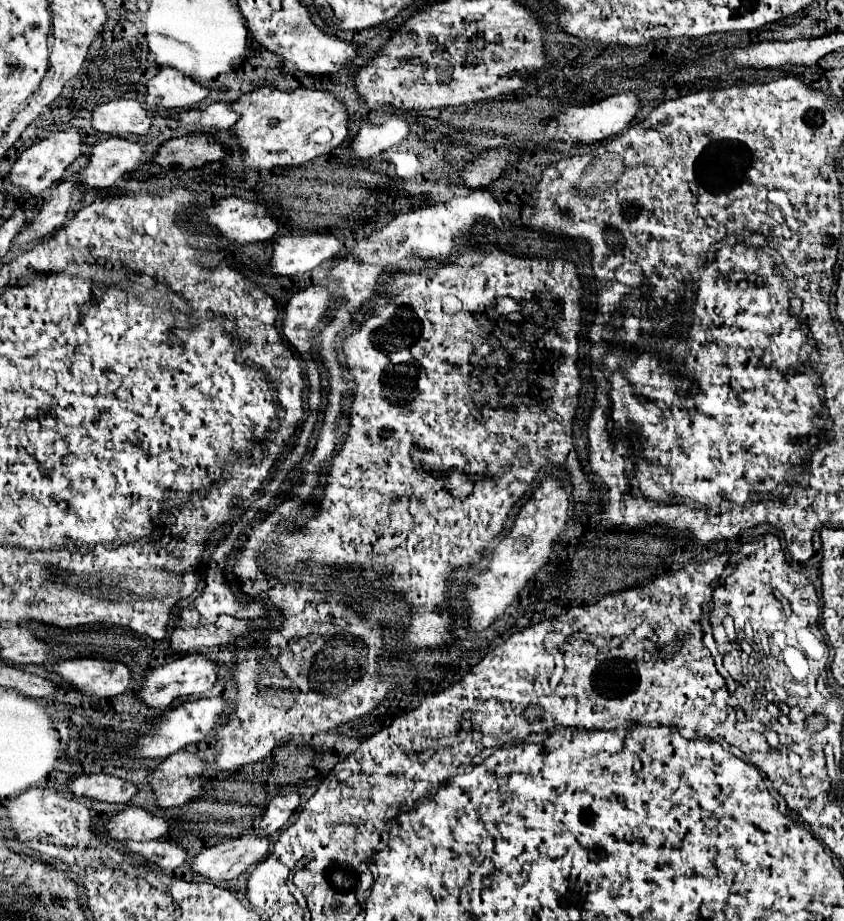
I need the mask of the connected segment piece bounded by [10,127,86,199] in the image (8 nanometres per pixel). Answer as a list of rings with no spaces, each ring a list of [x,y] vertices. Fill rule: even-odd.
[[[68,127],[66,131],[56,131],[50,137],[40,139],[38,143],[34,143],[32,147],[28,147],[18,157],[18,161],[14,163],[14,167],[10,171],[10,181],[16,187],[20,187],[24,199],[30,199],[30,197],[40,195],[50,185],[58,183],[60,177],[64,175],[66,167],[70,167],[74,163],[74,159],[82,155],[82,147],[84,147],[82,143],[84,143],[84,139],[86,139],[86,133],[82,129],[78,129],[78,127]]]

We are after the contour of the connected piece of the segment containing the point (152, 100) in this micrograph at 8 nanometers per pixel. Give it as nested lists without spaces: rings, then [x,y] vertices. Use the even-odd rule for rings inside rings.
[[[162,69],[154,79],[148,81],[146,103],[150,107],[190,109],[204,97],[208,97],[206,87],[174,69]]]

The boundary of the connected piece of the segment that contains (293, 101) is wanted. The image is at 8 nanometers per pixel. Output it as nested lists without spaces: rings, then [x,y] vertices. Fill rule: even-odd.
[[[260,87],[244,93],[238,101],[234,101],[234,111],[242,115],[234,125],[234,135],[238,137],[238,145],[246,151],[244,163],[252,169],[300,167],[318,155],[330,155],[348,139],[346,105],[330,91],[280,91],[276,87]],[[320,127],[326,127],[332,133],[326,143],[316,143],[312,137],[314,129]]]

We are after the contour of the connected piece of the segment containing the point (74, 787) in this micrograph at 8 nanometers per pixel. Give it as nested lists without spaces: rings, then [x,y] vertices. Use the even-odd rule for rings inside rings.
[[[106,773],[78,775],[68,783],[68,787],[76,797],[88,797],[118,805],[126,805],[138,793],[138,787],[132,781],[124,781]]]

